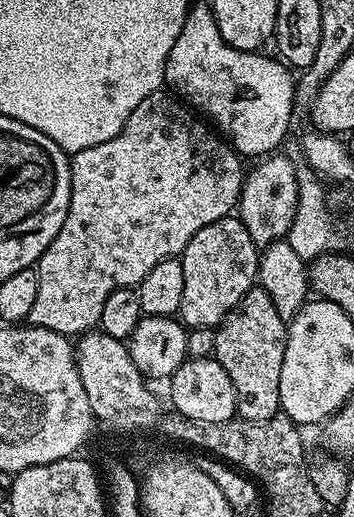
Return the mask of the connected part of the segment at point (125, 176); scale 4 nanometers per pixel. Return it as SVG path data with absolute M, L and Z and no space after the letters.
M163 90L149 94L149 98L145 98L145 102L141 102L141 106L137 106L137 110L133 110L133 114L129 114L129 122L125 122L122 132L109 138L109 142L101 142L101 146L89 146L89 150L76 152L70 157L70 161L69 210L65 214L65 222L61 226L57 238L53 238L53 242L49 242L45 254L41 254L39 259L37 302L33 302L33 310L29 310L26 323L32 328L44 328L68 338L78 338L85 332L99 328L101 310L105 310L105 300L109 298L109 294L113 294L113 290L135 288L143 281L145 274L149 274L149 270L153 270L153 266L157 266L162 260L170 260L183 253L185 246L189 246L189 238L193 238L193 234L197 234L197 230L209 226L209 222L217 222L236 211L239 196L243 192L245 167L243 168L244 161L239 153L218 131L208 127L186 103L180 102L174 95Z

